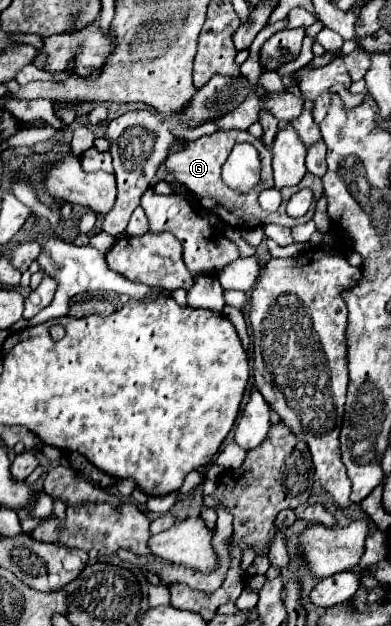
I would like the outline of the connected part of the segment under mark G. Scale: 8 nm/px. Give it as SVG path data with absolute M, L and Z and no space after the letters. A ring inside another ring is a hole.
M218 130L218 132L214 132L214 134L208 134L208 136L198 138L198 140L194 140L194 142L186 142L186 146L184 146L182 150L170 154L170 156L166 158L166 170L172 172L174 178L176 178L178 182L182 182L182 184L196 196L196 200L198 200L198 204L200 204L202 210L206 210L206 212L210 212L210 214L216 214L222 222L226 222L226 224L232 226L232 228L252 230L252 228L266 226L266 224L280 224L280 226L292 228L292 226L298 226L298 224L304 224L304 222L312 220L314 210L316 210L316 202L318 202L320 196L322 196L322 182L320 182L320 178L314 178L314 176L310 176L308 172L304 174L304 178L300 180L298 186L294 186L294 188L282 188L282 190L280 190L280 194L282 194L282 204L280 204L280 208L278 208L276 212L268 214L268 212L264 212L264 210L260 208L260 204L258 204L258 194L260 194L260 190L274 186L270 160L272 160L272 150L266 148L266 146L262 144L262 140L254 138L250 132L242 132L242 130ZM238 142L250 142L250 144L254 144L256 150L260 152L260 164L262 164L262 178L260 178L258 186L254 188L254 192L250 192L250 194L246 194L246 196L244 196L244 194L238 194L238 192L232 192L230 188L222 186L222 182L220 182L220 166L222 166L222 162L228 158L232 146L238 144ZM300 188L312 188L312 192L314 192L314 202L312 202L310 210L306 212L306 216L302 216L302 218L290 218L284 208L286 208L286 202L288 202L290 194L298 192Z

